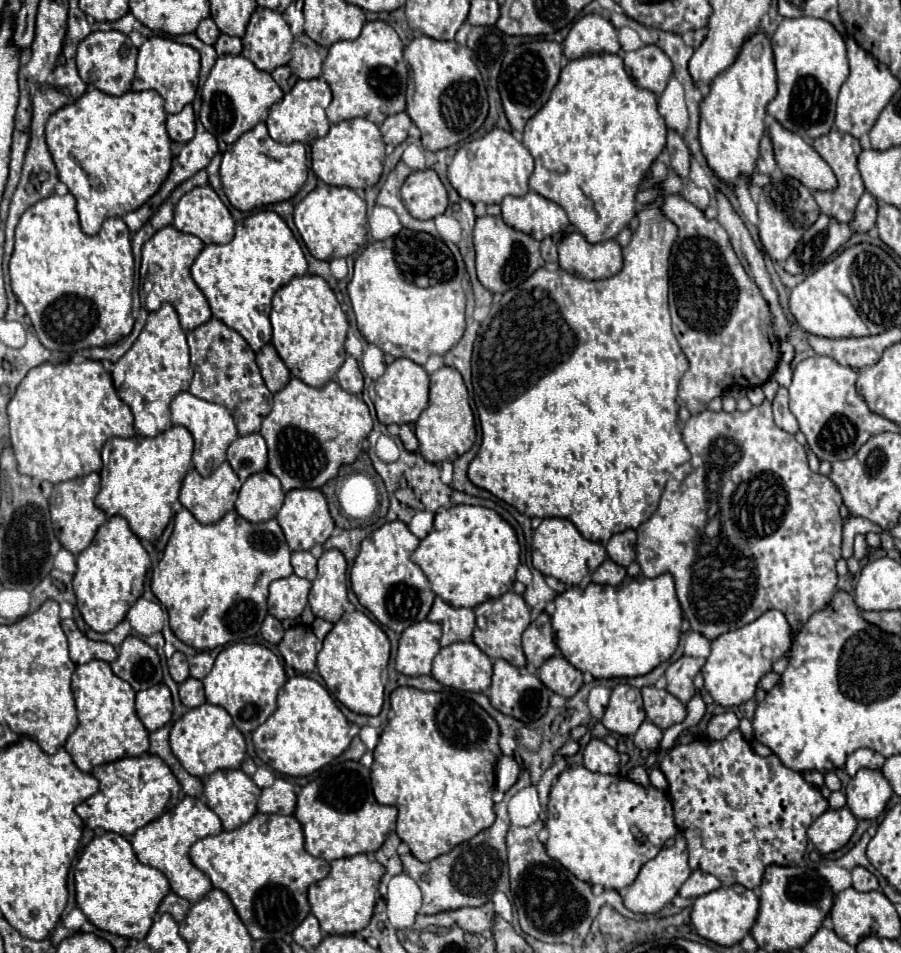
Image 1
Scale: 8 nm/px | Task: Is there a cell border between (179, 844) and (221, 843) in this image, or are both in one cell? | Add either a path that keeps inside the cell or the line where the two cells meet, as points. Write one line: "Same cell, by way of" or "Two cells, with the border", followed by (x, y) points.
Two cells, with the border (213, 888), (210, 878), (192, 864), (189, 853), (190, 848), (200, 838), (215, 836), (220, 834), (223, 829)

